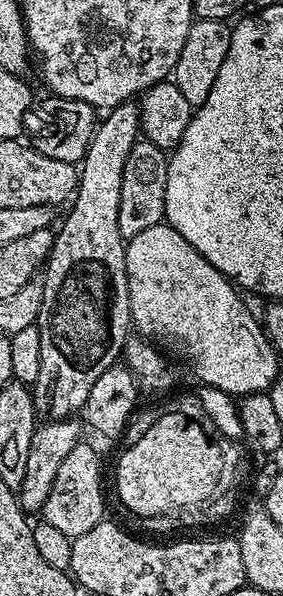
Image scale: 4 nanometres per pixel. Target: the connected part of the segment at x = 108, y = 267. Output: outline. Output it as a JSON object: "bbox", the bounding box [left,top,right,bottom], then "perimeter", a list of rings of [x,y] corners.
{"bbox":[33,100,141,419],"perimeter":[[[134,100],[121,103],[116,109],[110,110],[107,117],[98,122],[95,126],[95,134],[89,143],[89,151],[81,162],[79,169],[79,188],[75,190],[73,200],[70,202],[71,214],[63,221],[63,226],[55,233],[55,242],[51,248],[51,253],[45,262],[45,274],[43,283],[43,306],[39,312],[39,334],[41,335],[41,375],[37,375],[37,383],[33,387],[35,395],[35,408],[40,414],[48,413],[46,416],[51,419],[67,419],[75,412],[82,410],[89,399],[89,391],[93,391],[93,383],[109,371],[109,367],[120,360],[123,346],[127,343],[131,324],[131,308],[129,307],[129,283],[127,282],[127,272],[125,271],[125,255],[127,246],[125,238],[121,235],[119,226],[119,212],[121,211],[121,175],[125,175],[125,159],[129,159],[129,151],[133,151],[136,141],[140,140],[141,130],[139,128],[139,107]]]}

